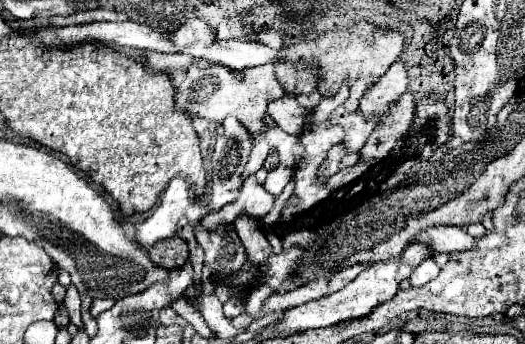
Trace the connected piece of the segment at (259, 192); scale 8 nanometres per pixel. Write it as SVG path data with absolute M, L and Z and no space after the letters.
M254 175L249 176L245 180L245 186L241 188L239 198L233 204L227 204L221 212L209 214L207 218L203 218L201 222L205 226L217 226L217 222L231 222L235 220L235 214L253 214L259 220L265 218L265 214L271 210L275 202L275 196L271 196L269 192L265 192L265 188L261 184L257 184Z

